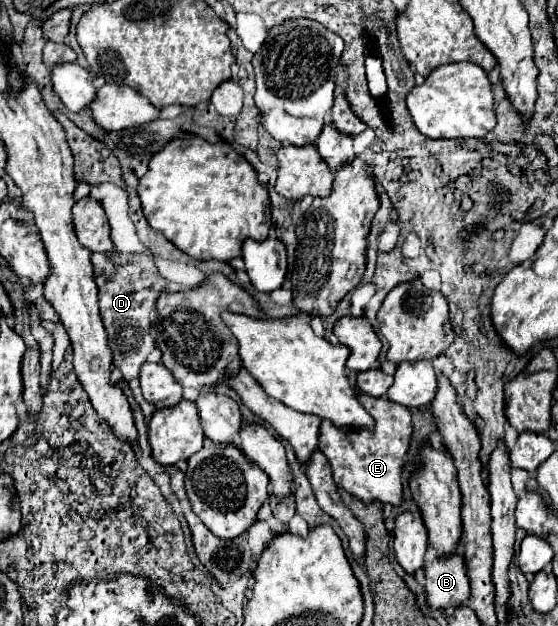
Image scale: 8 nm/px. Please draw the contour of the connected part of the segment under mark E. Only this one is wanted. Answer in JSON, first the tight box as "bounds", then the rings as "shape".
{"bounds":[319,394,413,506],"shape":[[[359,394],[359,402],[365,406],[369,414],[375,418],[375,432],[363,428],[339,428],[323,420],[319,450],[327,456],[335,484],[345,492],[357,496],[365,504],[381,502],[397,506],[403,500],[403,482],[401,472],[405,466],[405,454],[409,450],[413,424],[411,412],[403,404],[389,402],[385,398],[371,398],[367,394]]]}

